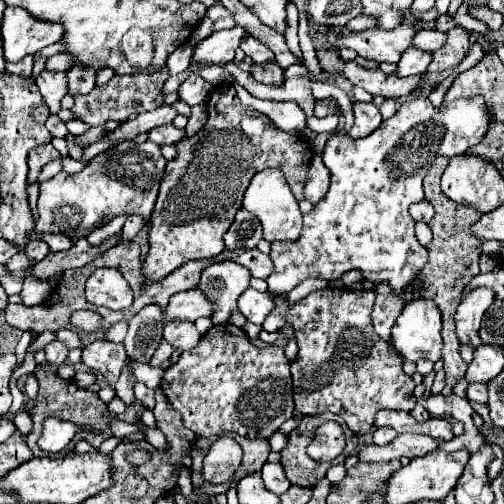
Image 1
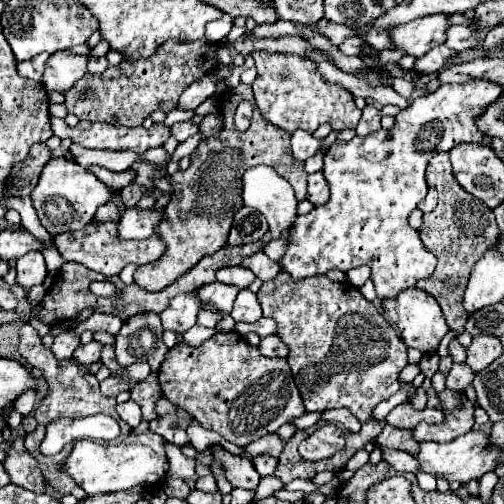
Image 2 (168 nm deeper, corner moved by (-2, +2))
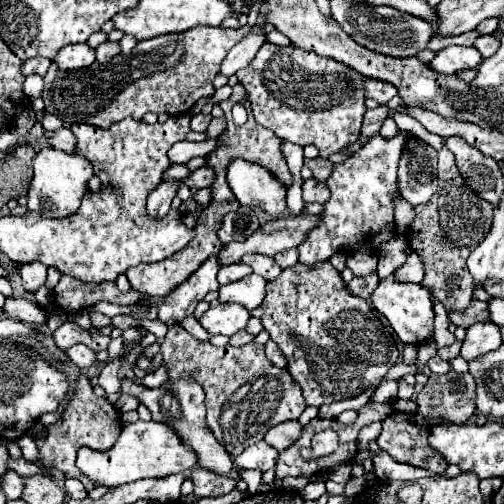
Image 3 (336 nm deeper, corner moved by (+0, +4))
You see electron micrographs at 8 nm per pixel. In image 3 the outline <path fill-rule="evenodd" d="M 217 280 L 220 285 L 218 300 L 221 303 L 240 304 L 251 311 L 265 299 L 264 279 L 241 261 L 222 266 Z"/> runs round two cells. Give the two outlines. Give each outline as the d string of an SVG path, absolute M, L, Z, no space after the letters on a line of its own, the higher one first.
M240 261L234 264L222 266L218 273L217 280L220 286L224 286L224 284L229 284L230 282L237 282L237 280L242 280L245 278L245 276L250 276L252 273L252 268Z
M252 273L242 280L220 286L218 293L221 303L240 304L251 311L265 299L266 285L262 276Z

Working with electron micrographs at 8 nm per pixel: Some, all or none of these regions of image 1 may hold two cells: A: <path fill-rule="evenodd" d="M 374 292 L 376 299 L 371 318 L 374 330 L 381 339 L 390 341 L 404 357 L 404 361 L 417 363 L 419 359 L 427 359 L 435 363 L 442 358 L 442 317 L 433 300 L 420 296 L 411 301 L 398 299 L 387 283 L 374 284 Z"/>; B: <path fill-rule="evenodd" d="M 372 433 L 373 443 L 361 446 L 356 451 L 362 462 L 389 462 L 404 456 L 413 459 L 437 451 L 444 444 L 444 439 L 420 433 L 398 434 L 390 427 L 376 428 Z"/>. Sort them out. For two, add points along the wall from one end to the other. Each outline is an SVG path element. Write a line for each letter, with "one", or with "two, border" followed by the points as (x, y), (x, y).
A: two, border (406, 301), (396, 316), (390, 330), (391, 341)
B: two, border (398, 434), (391, 442), (385, 445), (373, 443)

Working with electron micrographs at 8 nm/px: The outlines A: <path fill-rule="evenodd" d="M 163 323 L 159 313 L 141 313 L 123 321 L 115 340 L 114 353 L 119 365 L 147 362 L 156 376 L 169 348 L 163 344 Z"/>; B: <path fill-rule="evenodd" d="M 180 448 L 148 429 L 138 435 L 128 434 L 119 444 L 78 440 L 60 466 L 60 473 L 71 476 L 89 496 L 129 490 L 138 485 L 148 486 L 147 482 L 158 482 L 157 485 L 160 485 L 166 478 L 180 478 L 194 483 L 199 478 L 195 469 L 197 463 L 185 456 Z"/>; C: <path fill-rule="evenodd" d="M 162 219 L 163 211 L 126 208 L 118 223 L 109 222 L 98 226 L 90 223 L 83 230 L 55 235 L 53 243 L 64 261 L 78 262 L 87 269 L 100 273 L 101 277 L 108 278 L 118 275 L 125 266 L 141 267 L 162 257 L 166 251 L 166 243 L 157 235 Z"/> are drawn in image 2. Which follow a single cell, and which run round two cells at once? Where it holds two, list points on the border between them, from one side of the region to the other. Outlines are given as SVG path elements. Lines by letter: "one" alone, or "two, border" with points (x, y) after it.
A: one
B: two, border (164, 440), (163, 446), (168, 469), (166, 477)
C: two, border (118, 223), (116, 234), (123, 240), (142, 239), (154, 233), (156, 234)

